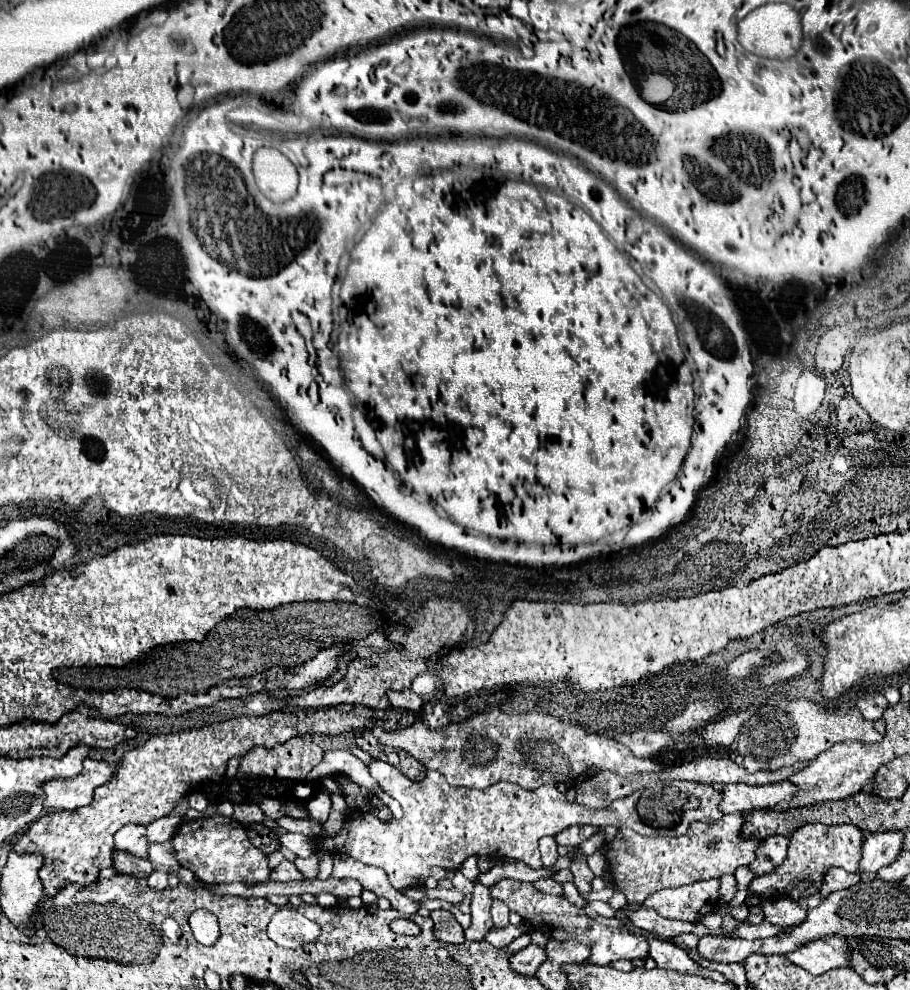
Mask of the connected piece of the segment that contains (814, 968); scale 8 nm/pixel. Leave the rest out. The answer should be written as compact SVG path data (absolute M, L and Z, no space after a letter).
M829 936L789 952L787 958L811 974L825 974L835 968L851 968L851 946L843 936Z

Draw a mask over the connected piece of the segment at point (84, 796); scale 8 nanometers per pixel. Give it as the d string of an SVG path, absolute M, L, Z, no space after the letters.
M87 758L83 762L83 772L75 778L55 778L45 782L43 790L47 794L43 806L45 808L55 808L55 810L73 810L79 806L91 804L93 790L97 786L107 784L117 766L105 760L93 760Z

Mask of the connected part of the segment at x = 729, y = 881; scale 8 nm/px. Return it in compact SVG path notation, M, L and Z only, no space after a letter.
M733 874L723 875L720 878L720 899L724 902L732 900L735 896L735 877Z

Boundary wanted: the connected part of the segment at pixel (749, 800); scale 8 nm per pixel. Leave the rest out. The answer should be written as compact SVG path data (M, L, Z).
M789 780L765 784L765 786L747 786L747 784L729 784L723 790L723 798L719 808L725 814L757 810L757 808L773 808L779 802L787 802L795 796L795 786Z

